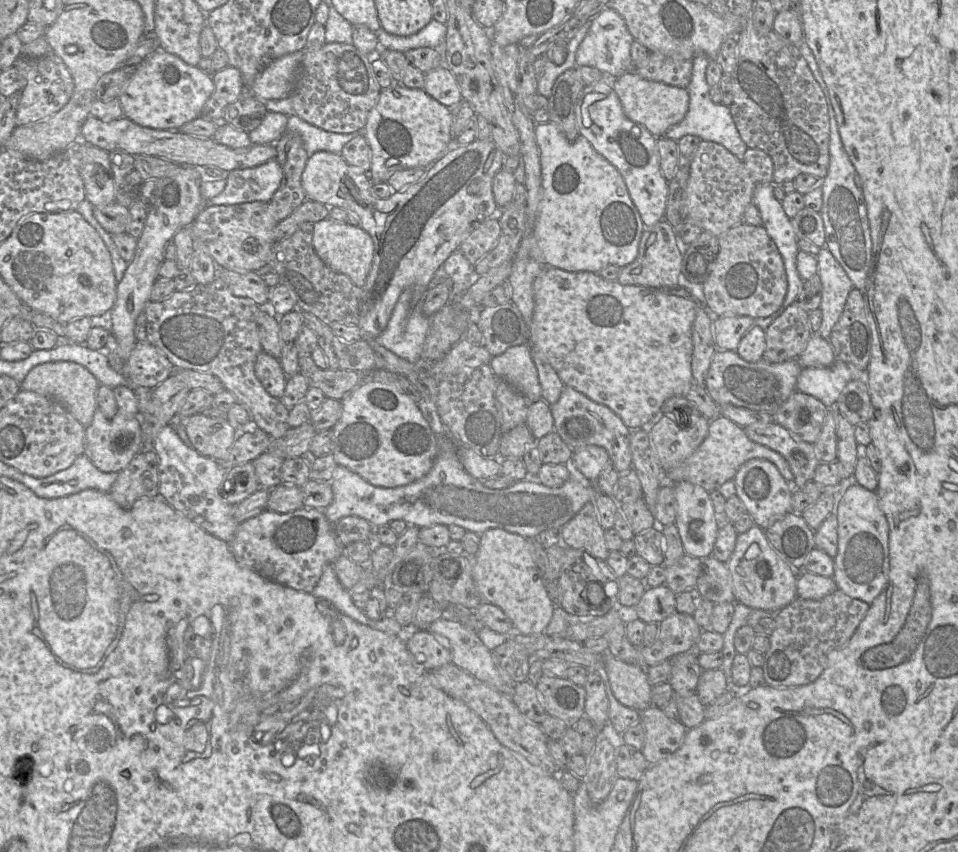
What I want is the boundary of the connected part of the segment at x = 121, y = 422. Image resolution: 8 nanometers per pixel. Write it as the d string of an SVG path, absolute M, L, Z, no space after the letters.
M97 409L91 424L85 428L85 450L84 454L102 472L119 473L132 459L143 450L143 434L141 419L139 417L127 417L117 412L112 419L107 419L105 415Z

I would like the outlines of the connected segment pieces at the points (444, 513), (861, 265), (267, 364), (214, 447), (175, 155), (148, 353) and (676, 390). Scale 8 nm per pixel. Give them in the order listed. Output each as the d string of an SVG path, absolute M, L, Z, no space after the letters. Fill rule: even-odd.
M421 398L418 403L423 417L428 422L432 432L438 440L438 453L430 471L422 478L399 487L384 488L370 484L358 474L344 466L337 466L330 481L333 491L333 501L323 512L331 524L336 524L346 516L358 516L370 522L374 528L389 525L394 520L403 520L408 525L418 528L428 528L443 524L446 526L457 525L466 531L481 535L490 528L504 529L525 538L536 538L541 532L549 529L560 529L571 520L588 502L594 501L596 490L594 483L584 477L570 477L560 487L547 487L535 478L527 478L515 482L505 489L490 489L466 472L460 462L456 448L458 442L453 434L445 427L438 413L435 402Z
M830 105L827 108L830 119L830 163L826 177L821 181L823 203L819 212L825 228L825 247L845 270L854 287L864 294L872 258L867 207L858 174L841 141L834 109Z
M262 351L256 359L254 370L264 389L271 396L280 399L284 394L288 377L285 375L279 359Z
M195 414L186 420L185 429L192 447L201 455L223 461L235 442L236 429L224 418Z
M90 115L82 125L81 140L109 151L121 150L131 155L151 155L179 164L180 166L216 166L231 172L236 169L259 166L277 155L275 144L252 144L243 149L232 149L216 142L213 138L198 137L179 130L152 129L140 126L129 118L104 122Z
M137 342L120 373L132 385L154 389L175 370L173 364L159 348L150 343Z
M545 267L534 281L534 314L530 329L530 348L537 348L558 374L563 384L570 386L592 401L610 408L623 423L632 431L648 424L653 416L660 411L663 403L674 396L684 396L694 384L691 370L693 351L692 326L698 309L702 305L686 289L651 288L637 285L622 285L617 280L608 281L598 273L568 272L555 267Z

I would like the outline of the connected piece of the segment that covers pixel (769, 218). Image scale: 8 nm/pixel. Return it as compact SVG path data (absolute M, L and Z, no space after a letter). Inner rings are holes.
M773 183L758 185L753 194L753 203L756 205L757 209L760 212L762 225L765 227L767 234L776 244L778 251L782 256L788 286L785 299L780 309L768 317L755 319L754 325L757 325L764 330L766 330L788 306L790 306L794 301L796 301L796 298L802 288L803 283L803 280L801 279L796 268L797 254L800 251L798 247L798 239L796 238L791 219L784 212L781 202L777 200L774 196L773 187Z

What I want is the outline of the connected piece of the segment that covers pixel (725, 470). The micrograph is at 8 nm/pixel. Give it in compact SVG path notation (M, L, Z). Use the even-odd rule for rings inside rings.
M719 415L710 420L708 434L697 450L680 465L665 472L665 481L670 484L690 482L710 492L717 490L725 482L733 480L739 468L751 459L768 460L792 485L794 477L789 464L779 453L751 441L743 427Z

